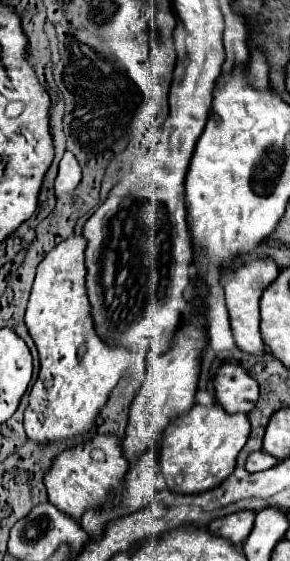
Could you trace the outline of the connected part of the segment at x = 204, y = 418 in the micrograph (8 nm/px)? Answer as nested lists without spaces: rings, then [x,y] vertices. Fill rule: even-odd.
[[[217,401],[213,405],[195,403],[185,415],[179,415],[163,431],[159,463],[165,483],[175,493],[203,493],[221,485],[235,469],[235,459],[251,433],[245,413],[227,413]]]

